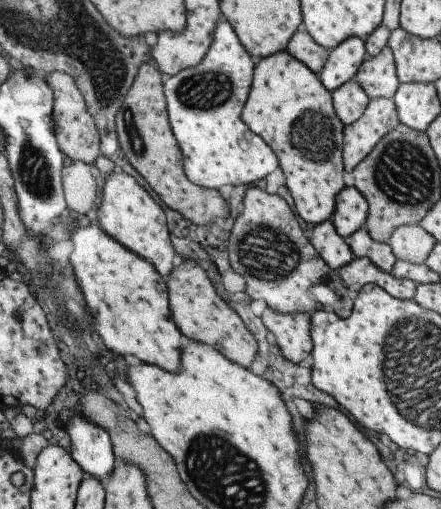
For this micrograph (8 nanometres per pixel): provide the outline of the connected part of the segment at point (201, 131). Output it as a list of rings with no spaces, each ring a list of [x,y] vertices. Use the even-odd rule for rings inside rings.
[[[218,21],[214,29],[213,43],[202,61],[197,66],[185,68],[170,76],[163,83],[168,120],[182,151],[184,172],[195,185],[216,190],[222,185],[247,187],[265,178],[279,166],[275,152],[260,135],[245,125],[241,117],[241,111],[251,91],[255,66],[255,58],[243,49],[243,44],[239,43],[239,38],[229,22]]]

